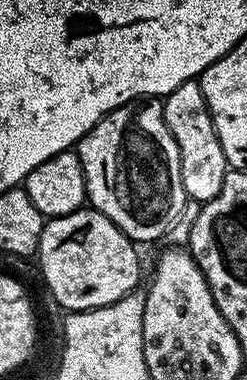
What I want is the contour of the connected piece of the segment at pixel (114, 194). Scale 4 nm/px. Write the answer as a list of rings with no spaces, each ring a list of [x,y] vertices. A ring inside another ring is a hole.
[[[141,98],[115,108],[80,139],[78,151],[86,178],[87,203],[96,211],[106,214],[106,218],[117,224],[132,241],[156,240],[166,235],[172,223],[183,214],[186,197],[180,173],[180,155],[164,121],[163,99]]]

